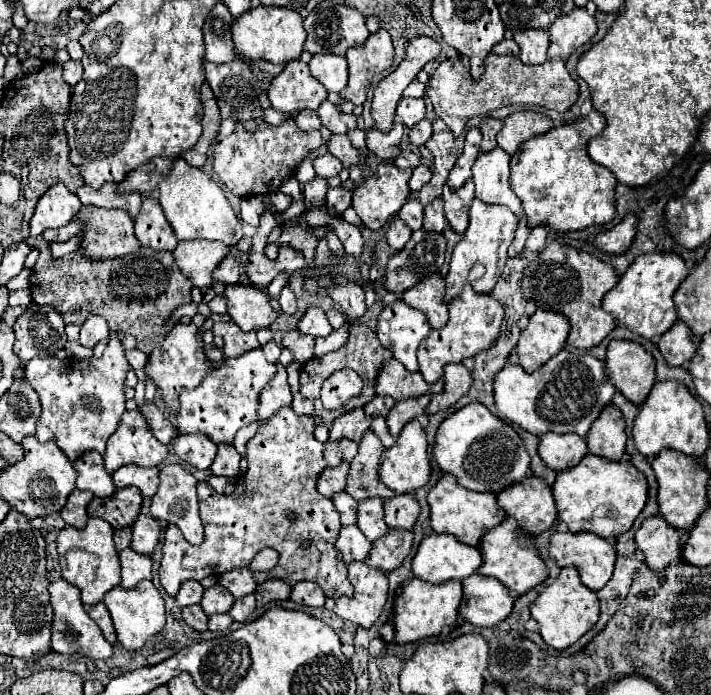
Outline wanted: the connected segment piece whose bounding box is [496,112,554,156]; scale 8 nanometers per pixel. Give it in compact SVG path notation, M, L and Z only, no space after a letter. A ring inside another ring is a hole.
M514 112L504 120L502 130L498 132L498 146L504 148L510 156L518 146L534 136L546 134L554 128L554 122L540 112Z

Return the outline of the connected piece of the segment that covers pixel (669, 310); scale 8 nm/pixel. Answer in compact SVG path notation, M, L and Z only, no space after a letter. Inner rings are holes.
M674 252L642 254L626 270L626 274L620 278L620 282L604 296L602 308L606 312L610 312L612 316L616 316L616 320L622 320L622 322L618 322L620 326L630 328L638 336L648 338L648 340L660 338L678 320L672 296L678 290L680 282L688 276L688 272L690 272L690 268L686 266L686 262ZM632 270L640 270L640 272L632 272Z

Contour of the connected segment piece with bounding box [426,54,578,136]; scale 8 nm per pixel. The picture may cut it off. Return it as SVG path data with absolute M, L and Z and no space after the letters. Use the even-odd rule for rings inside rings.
M490 54L486 58L484 76L480 80L474 80L470 76L466 56L454 56L444 60L436 68L426 86L426 94L432 100L438 118L444 120L454 136L460 136L470 118L486 114L490 110L498 110L508 104L536 104L556 112L566 112L578 100L578 84L570 78L560 58L546 60L538 66L526 66L520 62L520 58Z

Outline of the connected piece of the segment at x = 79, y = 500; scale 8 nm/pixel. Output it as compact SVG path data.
M74 490L64 506L64 510L60 512L64 522L74 526L74 528L84 528L86 526L86 520L88 520L88 514L86 514L86 508L92 500L92 492L82 492L82 490Z

